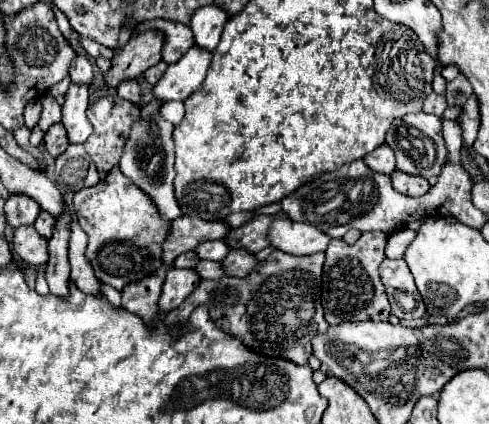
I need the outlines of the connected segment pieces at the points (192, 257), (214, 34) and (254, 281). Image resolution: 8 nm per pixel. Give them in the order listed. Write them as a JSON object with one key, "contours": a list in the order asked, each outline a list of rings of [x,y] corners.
{"contours":[[[[188,251],[188,253],[182,253],[180,257],[176,257],[174,261],[174,267],[196,267],[200,261],[200,257],[196,255],[196,251]]],[[[214,3],[196,9],[190,21],[196,45],[210,49],[210,51],[216,49],[226,21],[228,21],[228,13]]],[[[274,251],[266,261],[258,263],[248,277],[222,277],[218,281],[200,281],[200,287],[194,293],[190,293],[188,299],[178,309],[166,313],[166,325],[174,325],[174,323],[180,325],[190,317],[190,313],[198,305],[208,305],[212,319],[224,331],[240,337],[248,347],[270,357],[288,357],[298,365],[308,365],[308,357],[312,355],[312,339],[328,329],[328,323],[322,313],[322,301],[320,301],[320,277],[322,277],[324,259],[326,259],[324,253],[296,257],[290,253]]]]}

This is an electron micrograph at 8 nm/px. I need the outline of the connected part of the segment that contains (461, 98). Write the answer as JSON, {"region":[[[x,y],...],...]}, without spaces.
{"region":[[[460,73],[454,81],[448,81],[448,89],[446,89],[446,101],[448,105],[464,105],[464,101],[472,95],[472,85],[470,81]]]}

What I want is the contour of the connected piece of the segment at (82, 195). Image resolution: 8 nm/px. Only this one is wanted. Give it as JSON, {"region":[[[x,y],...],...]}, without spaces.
{"region":[[[118,165],[106,181],[80,189],[74,195],[74,211],[80,227],[88,235],[86,257],[102,283],[122,291],[126,285],[154,275],[162,263],[162,243],[170,235],[170,221],[164,221],[154,199],[124,177]]]}

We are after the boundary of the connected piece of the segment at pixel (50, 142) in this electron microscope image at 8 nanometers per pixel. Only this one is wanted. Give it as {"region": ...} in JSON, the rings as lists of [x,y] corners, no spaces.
{"region":[[[56,123],[48,129],[48,133],[44,135],[44,145],[50,151],[50,155],[54,155],[54,157],[64,153],[64,149],[68,147],[68,135],[66,135],[66,129],[62,123]]]}

